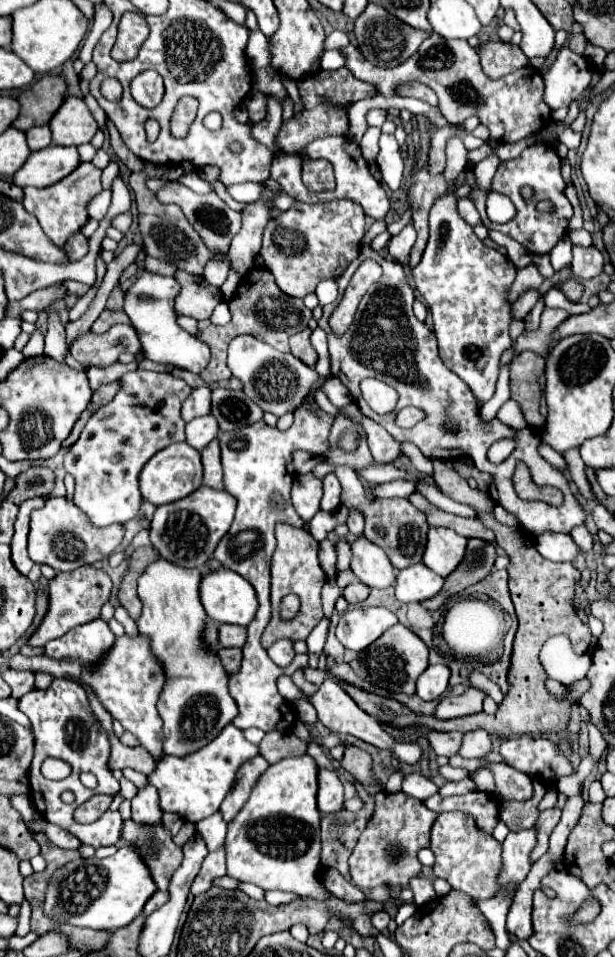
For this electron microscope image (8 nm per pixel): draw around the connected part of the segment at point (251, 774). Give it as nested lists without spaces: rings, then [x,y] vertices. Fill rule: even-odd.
[[[254,756],[254,760],[248,760],[246,764],[242,764],[242,768],[238,770],[234,788],[230,790],[230,794],[226,796],[226,800],[224,800],[222,806],[220,806],[220,812],[222,812],[222,816],[226,816],[228,822],[240,812],[240,808],[244,806],[244,802],[246,802],[248,796],[250,796],[252,786],[256,784],[258,776],[260,776],[268,766],[270,766],[270,764],[268,764],[262,756]]]

